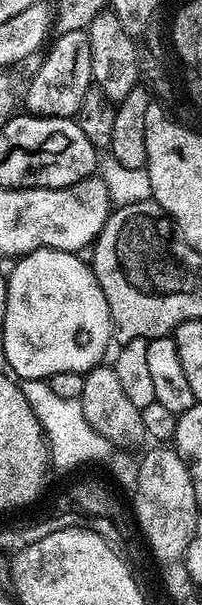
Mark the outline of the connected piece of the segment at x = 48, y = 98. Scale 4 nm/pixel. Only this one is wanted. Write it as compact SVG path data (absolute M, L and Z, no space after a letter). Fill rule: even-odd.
M70 30L61 32L55 37L52 49L44 56L44 61L40 64L40 69L32 76L32 81L28 84L28 93L22 96L24 104L29 113L33 116L66 116L75 117L82 106L83 98L89 87L94 84L92 79L92 63L90 62L90 38L85 30Z

